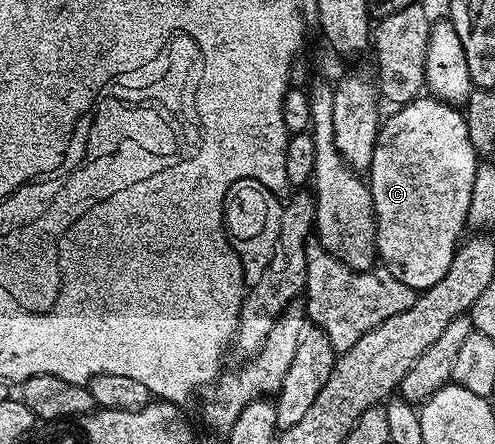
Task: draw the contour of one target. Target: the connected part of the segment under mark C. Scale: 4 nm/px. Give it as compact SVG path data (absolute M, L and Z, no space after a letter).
M417 97L393 111L377 130L374 157L366 172L376 214L376 254L402 285L423 293L446 277L446 269L450 269L452 256L465 234L478 157L469 143L463 114L455 106L431 97Z

